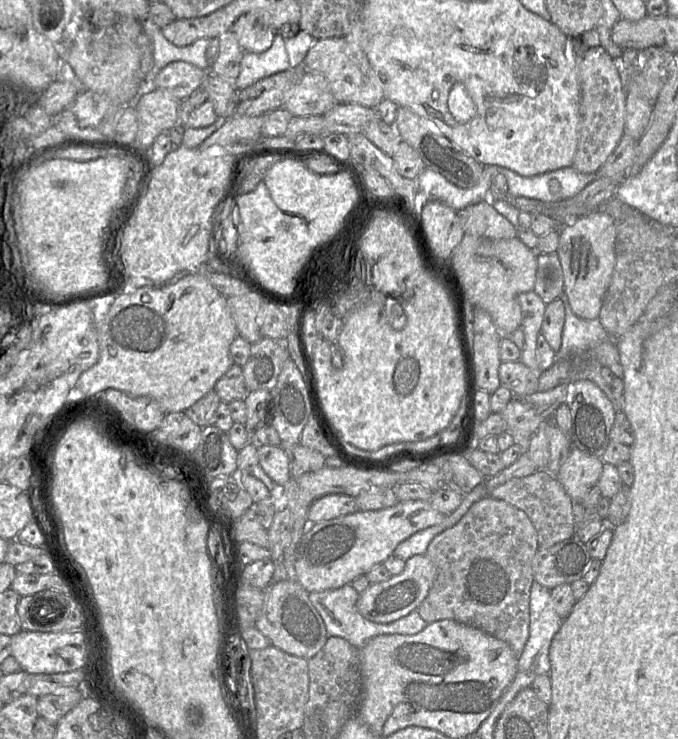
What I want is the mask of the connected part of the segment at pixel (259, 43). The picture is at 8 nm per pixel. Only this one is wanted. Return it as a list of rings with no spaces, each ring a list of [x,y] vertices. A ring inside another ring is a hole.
[[[248,12],[235,21],[231,28],[245,52],[262,53],[268,50],[277,34],[268,26],[261,12]]]

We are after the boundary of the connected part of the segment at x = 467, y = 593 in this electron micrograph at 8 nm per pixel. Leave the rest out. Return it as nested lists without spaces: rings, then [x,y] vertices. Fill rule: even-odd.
[[[489,495],[481,498],[480,500],[472,504],[467,513],[461,518],[461,520],[455,526],[437,535],[428,545],[425,555],[430,559],[430,561],[435,566],[436,577],[426,598],[416,609],[418,611],[418,614],[428,624],[435,621],[449,619],[460,624],[481,629],[484,632],[506,642],[511,647],[515,655],[519,658],[525,648],[526,642],[529,637],[530,589],[532,586],[532,582],[534,581],[532,572],[532,561],[537,549],[538,542],[536,530],[528,516],[522,510],[516,508],[515,506],[509,504],[506,501],[491,498]]]

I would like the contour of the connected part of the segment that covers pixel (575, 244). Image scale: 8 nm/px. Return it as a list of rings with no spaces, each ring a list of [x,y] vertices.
[[[595,210],[560,228],[557,255],[560,260],[564,293],[574,314],[586,320],[599,317],[604,297],[610,286],[615,267],[616,227],[613,217],[605,210]]]

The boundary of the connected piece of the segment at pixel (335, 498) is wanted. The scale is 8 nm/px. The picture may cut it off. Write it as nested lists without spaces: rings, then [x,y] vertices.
[[[328,494],[317,498],[309,507],[309,524],[328,521],[357,511],[355,498],[343,494]]]

